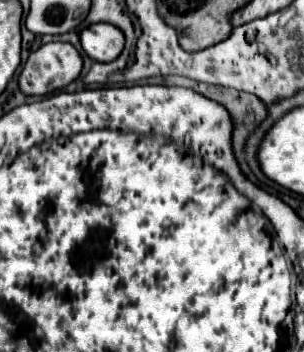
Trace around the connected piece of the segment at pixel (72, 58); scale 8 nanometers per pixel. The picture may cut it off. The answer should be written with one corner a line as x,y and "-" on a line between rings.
49,42
31,52
19,74
19,90
27,96
45,96
71,84
83,68
83,58
69,42

